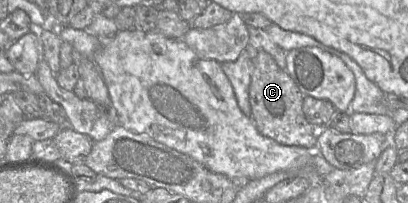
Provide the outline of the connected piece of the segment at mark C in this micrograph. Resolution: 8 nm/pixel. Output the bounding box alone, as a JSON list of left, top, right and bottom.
[249,49,317,150]

